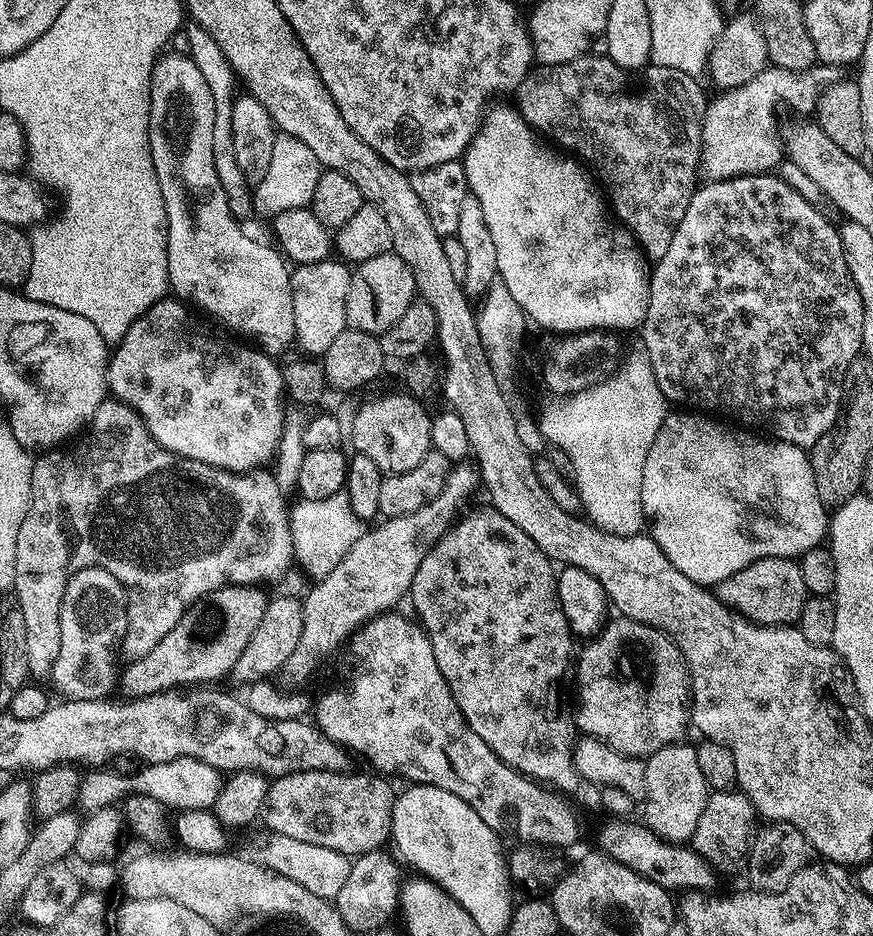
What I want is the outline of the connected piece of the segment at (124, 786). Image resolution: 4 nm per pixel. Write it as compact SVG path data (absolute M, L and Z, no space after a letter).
M182 756L168 762L158 762L141 767L141 772L133 776L123 776L120 772L104 772L108 770L92 770L80 782L78 804L86 810L97 810L116 806L125 796L149 796L158 798L165 809L191 810L194 808L211 809L216 803L222 783L222 772L219 768L196 760L193 756Z

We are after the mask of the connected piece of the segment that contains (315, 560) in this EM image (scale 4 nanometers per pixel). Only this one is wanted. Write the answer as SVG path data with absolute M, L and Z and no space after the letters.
M347 491L335 492L329 496L318 496L315 498L297 499L297 504L291 505L288 521L290 522L290 534L294 542L294 560L308 576L313 576L313 581L320 581L324 576L330 574L338 562L347 554L347 551L354 546L354 542L366 531L365 521L360 520L358 514L351 506L351 498Z

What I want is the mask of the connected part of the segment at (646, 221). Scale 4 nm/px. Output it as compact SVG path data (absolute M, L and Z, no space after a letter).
M585 54L561 64L533 67L526 78L522 78L520 87L515 89L515 103L525 122L537 133L575 154L585 165L600 171L599 179L602 184L604 179L603 187L615 219L631 229L647 259L655 262L666 254L670 238L674 238L674 230L678 222L682 222L682 214L686 214L686 206L690 206L690 198L698 187L700 122L706 107L706 95L700 89L699 79L687 80L648 66L643 69L644 77L635 80L629 69L619 68L607 54L592 55Z

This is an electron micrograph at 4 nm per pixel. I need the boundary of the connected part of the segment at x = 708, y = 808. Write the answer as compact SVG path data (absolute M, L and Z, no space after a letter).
M739 790L713 791L702 810L702 818L698 818L698 826L692 835L690 847L717 873L743 873L748 858L748 846L752 842L757 824L756 808L743 792Z

